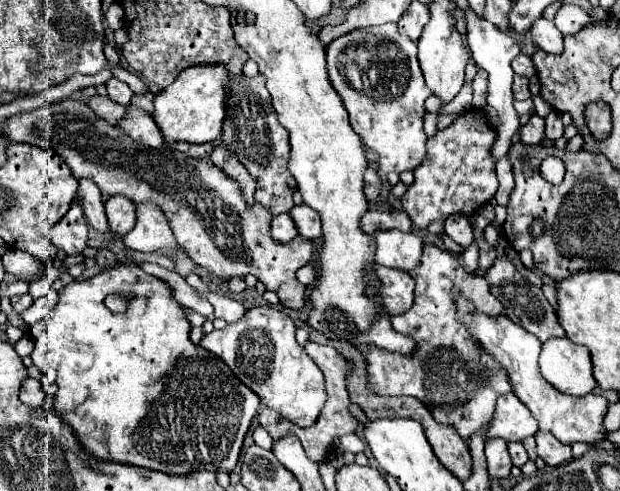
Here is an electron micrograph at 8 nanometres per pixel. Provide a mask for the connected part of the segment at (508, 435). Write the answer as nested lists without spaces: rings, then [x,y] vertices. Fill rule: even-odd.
[[[507,393],[497,399],[497,409],[487,431],[489,439],[501,437],[505,441],[523,441],[525,437],[535,435],[537,431],[537,421],[515,393]]]

